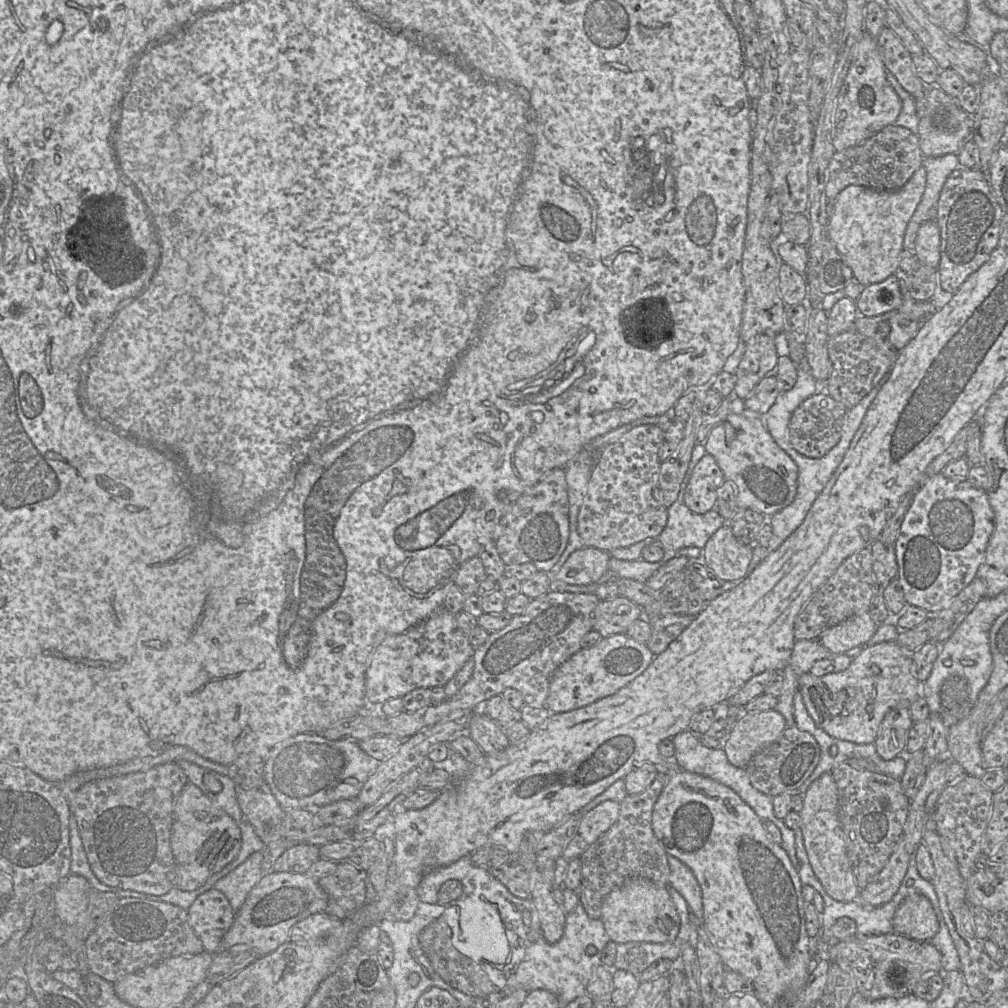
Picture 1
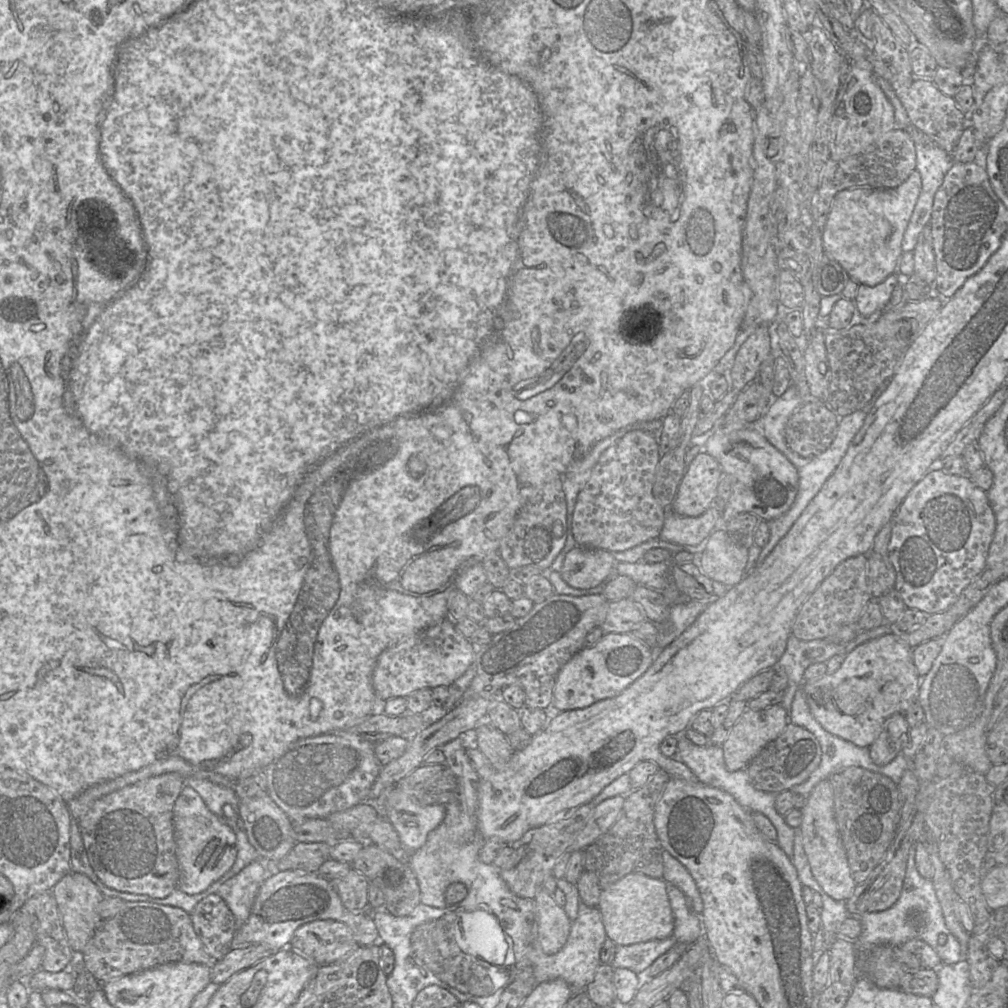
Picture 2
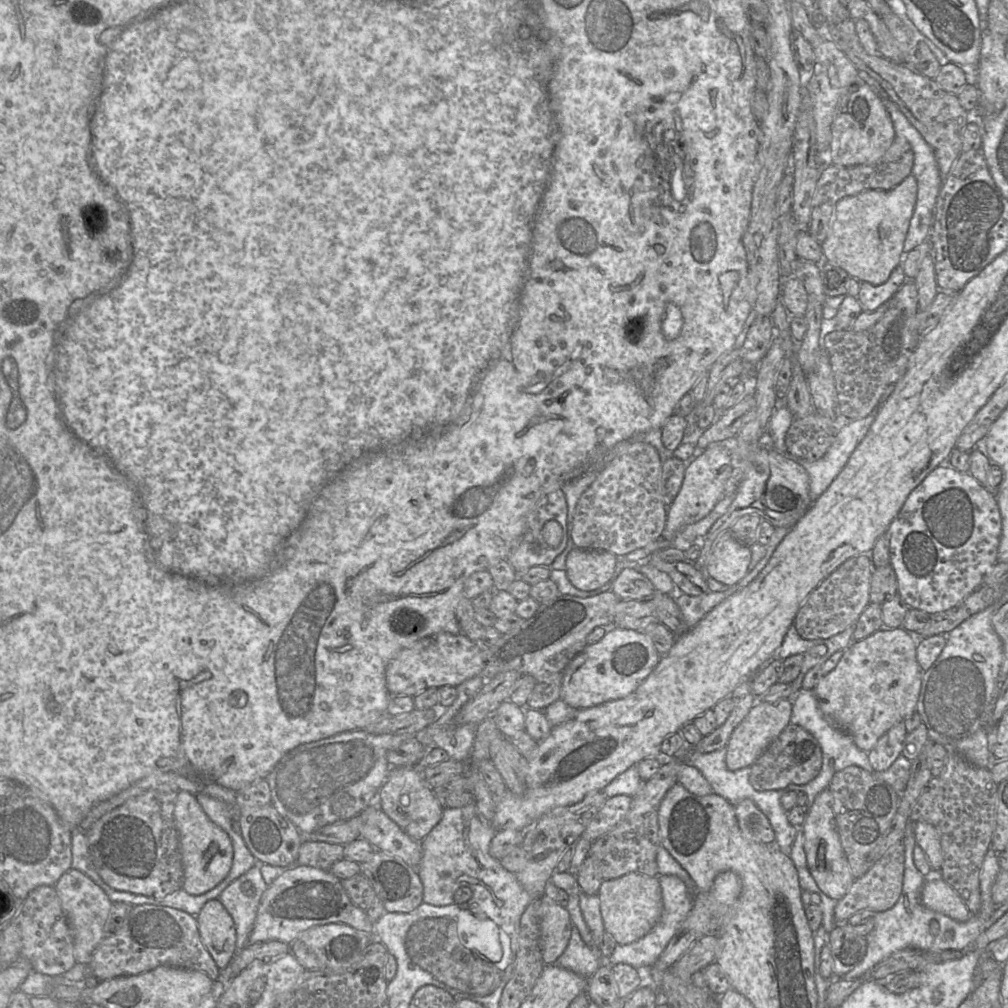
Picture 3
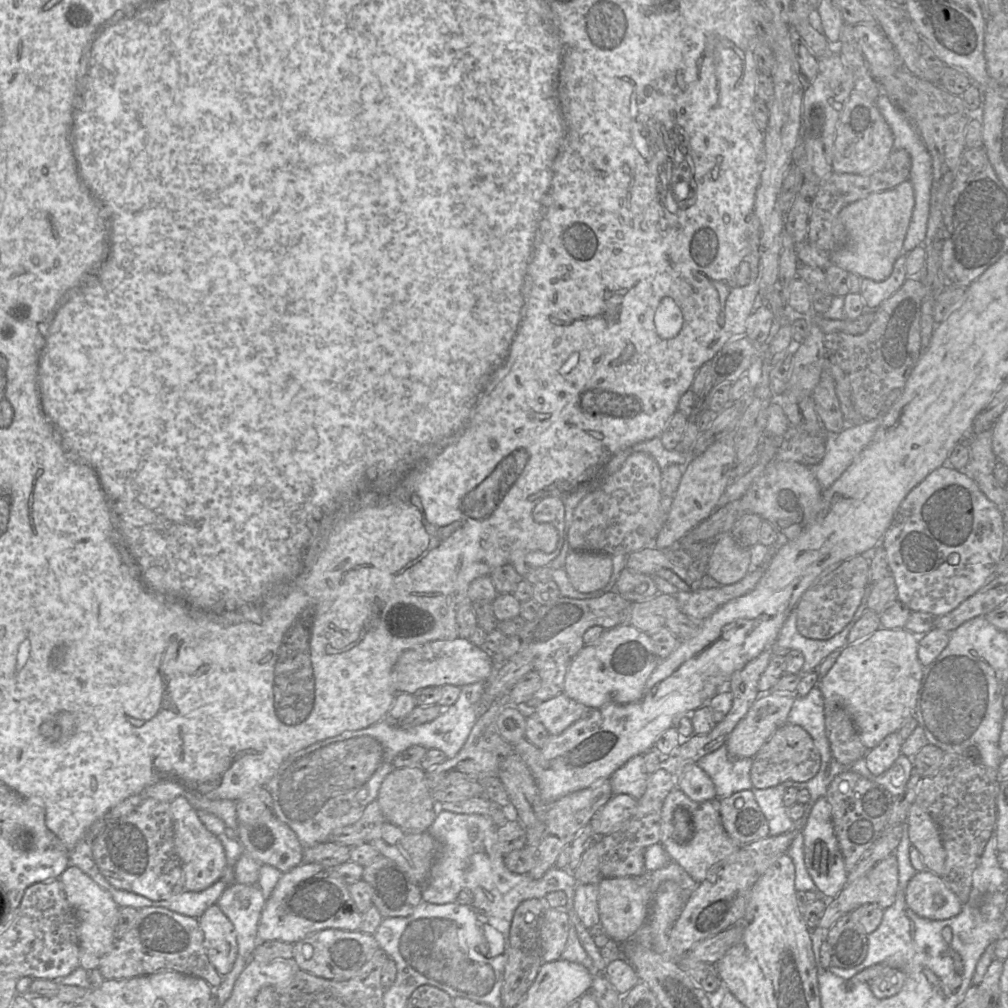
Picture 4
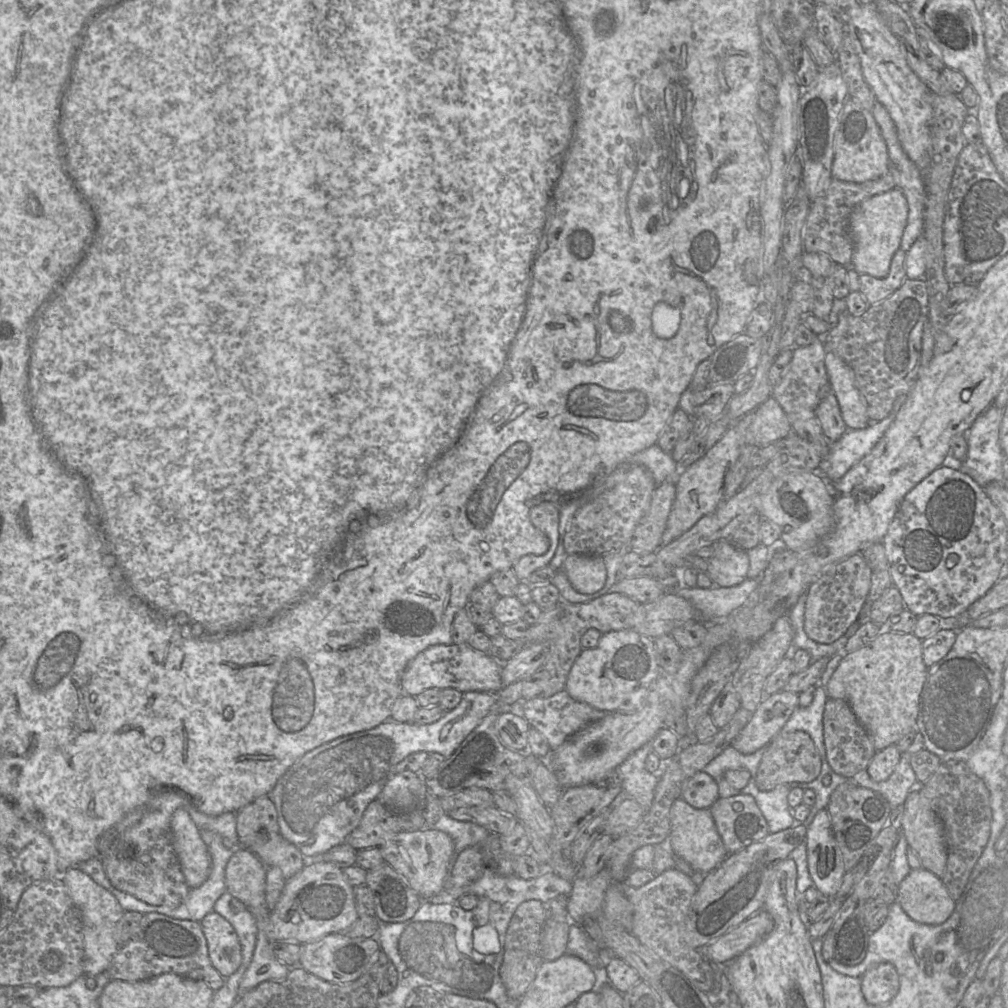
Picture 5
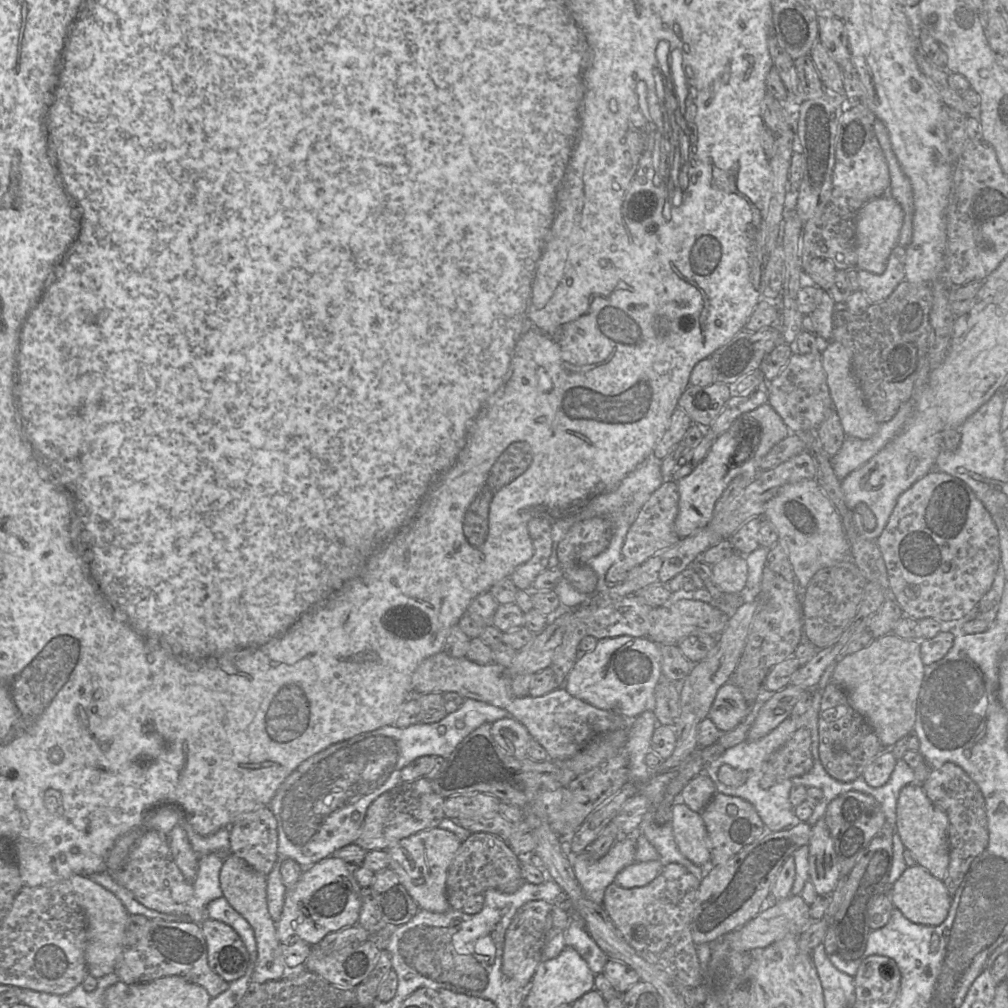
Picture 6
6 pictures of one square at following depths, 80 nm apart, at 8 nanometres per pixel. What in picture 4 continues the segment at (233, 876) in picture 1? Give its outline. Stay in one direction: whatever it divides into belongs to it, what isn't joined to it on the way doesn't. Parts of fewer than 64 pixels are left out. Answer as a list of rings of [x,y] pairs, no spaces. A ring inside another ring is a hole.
[[[260,865],[259,879],[255,885],[243,885],[232,883],[221,894],[216,904],[224,915],[233,924],[236,932],[237,956],[231,971],[222,977],[221,984],[214,990],[214,996],[218,1005],[222,1005],[230,996],[233,986],[239,975],[252,956],[252,952],[258,944],[257,929],[265,901],[271,895],[274,887],[280,879],[282,872],[270,865]]]

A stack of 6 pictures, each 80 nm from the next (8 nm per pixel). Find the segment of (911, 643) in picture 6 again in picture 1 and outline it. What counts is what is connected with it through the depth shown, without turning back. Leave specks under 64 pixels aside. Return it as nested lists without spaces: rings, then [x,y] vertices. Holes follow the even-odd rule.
[[[888,641],[874,644],[872,646],[865,647],[856,657],[851,661],[849,667],[841,672],[831,672],[822,677],[812,675],[810,672],[802,674],[798,679],[798,690],[800,691],[804,705],[808,714],[811,716],[816,726],[824,730],[828,735],[833,738],[850,741],[857,744],[874,743],[878,735],[880,725],[885,715],[893,708],[908,707],[911,703],[921,695],[921,684],[916,678],[915,664],[909,652],[904,651],[896,641]]]

